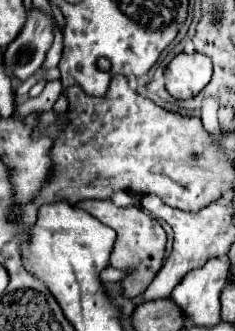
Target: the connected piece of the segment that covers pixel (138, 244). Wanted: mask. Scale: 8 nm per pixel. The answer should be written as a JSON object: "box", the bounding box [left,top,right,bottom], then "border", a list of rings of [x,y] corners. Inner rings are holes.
{"box":[80,200,166,298],"border":[[[88,200],[88,202],[82,202],[80,208],[84,208],[88,214],[92,214],[102,224],[106,224],[110,228],[116,228],[118,238],[116,238],[116,246],[112,250],[110,264],[114,268],[132,268],[132,274],[128,274],[122,280],[122,288],[124,288],[124,294],[128,298],[134,298],[134,296],[142,294],[148,288],[148,284],[152,282],[152,278],[156,276],[156,272],[160,270],[162,260],[164,260],[166,232],[162,230],[162,226],[154,218],[146,216],[144,210],[140,210],[136,206],[118,208],[110,200]]]}

